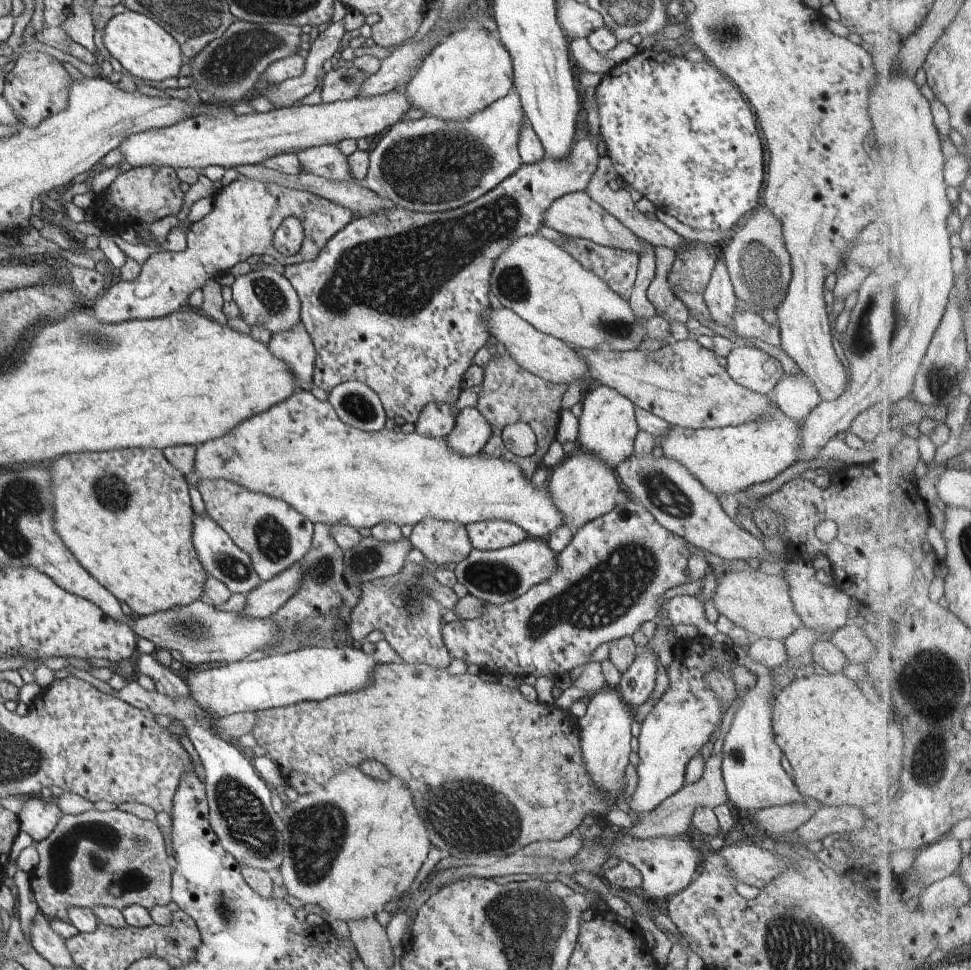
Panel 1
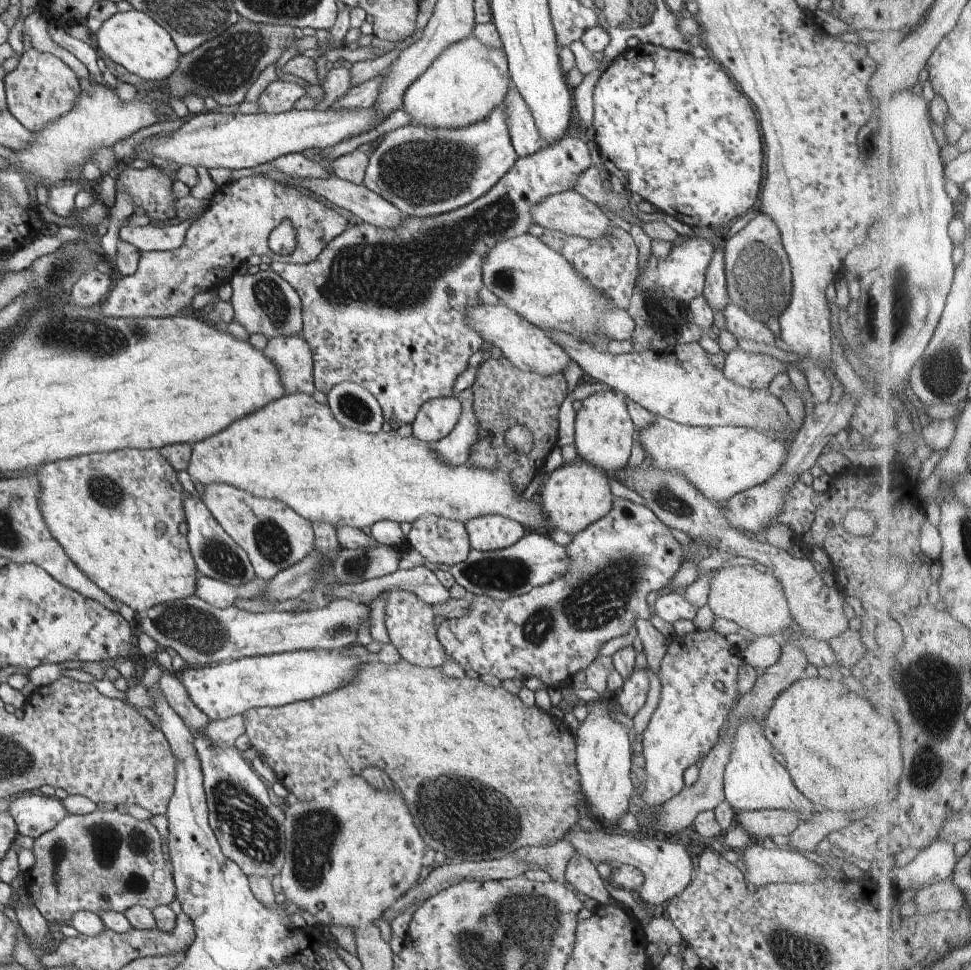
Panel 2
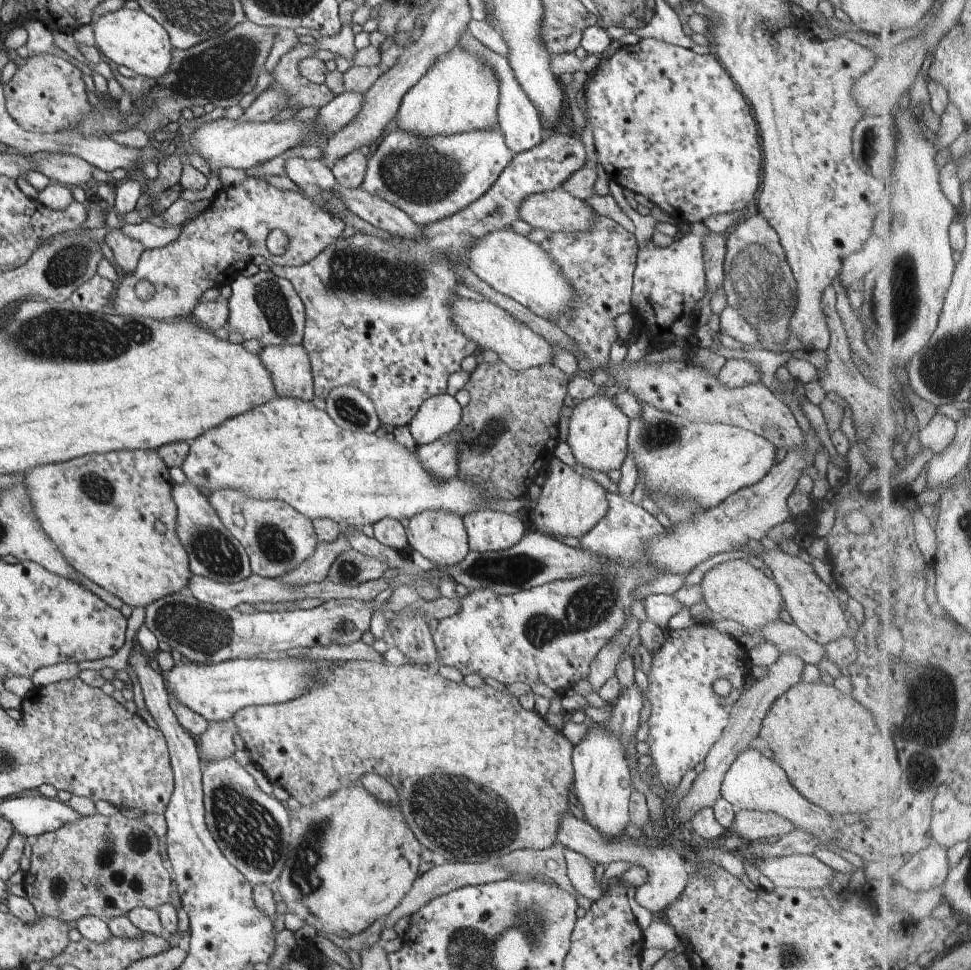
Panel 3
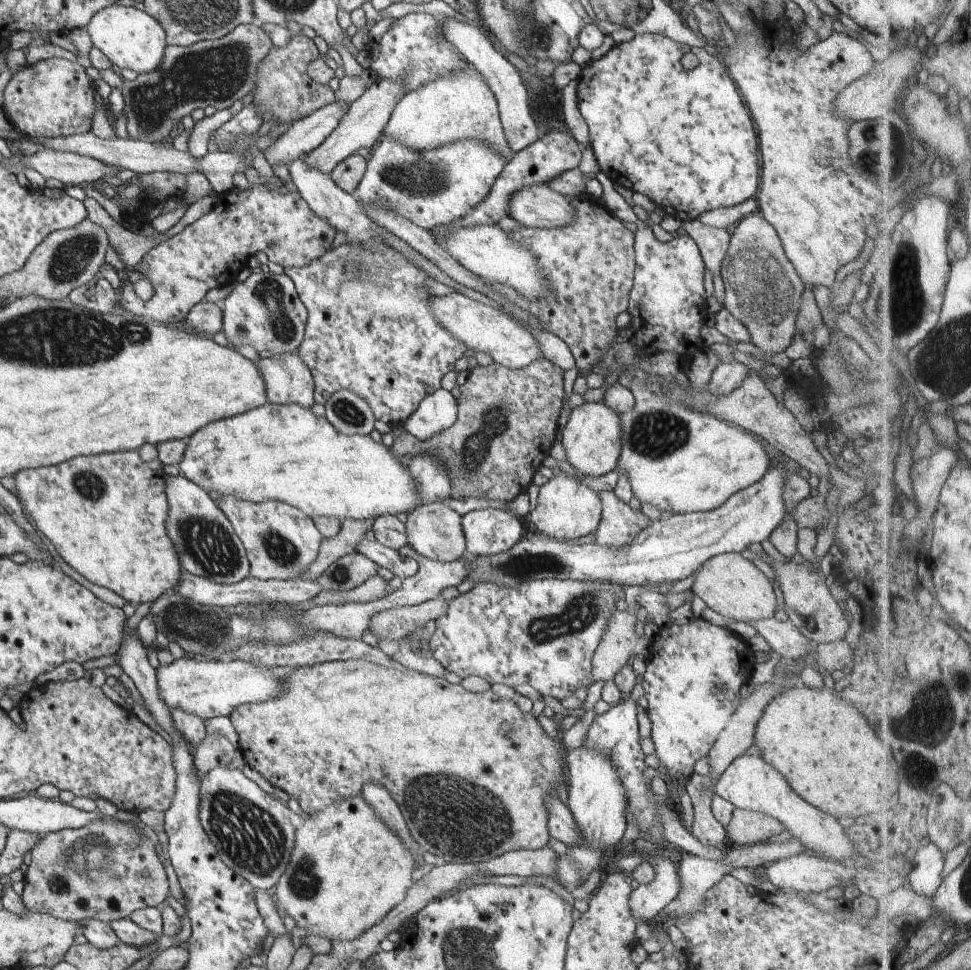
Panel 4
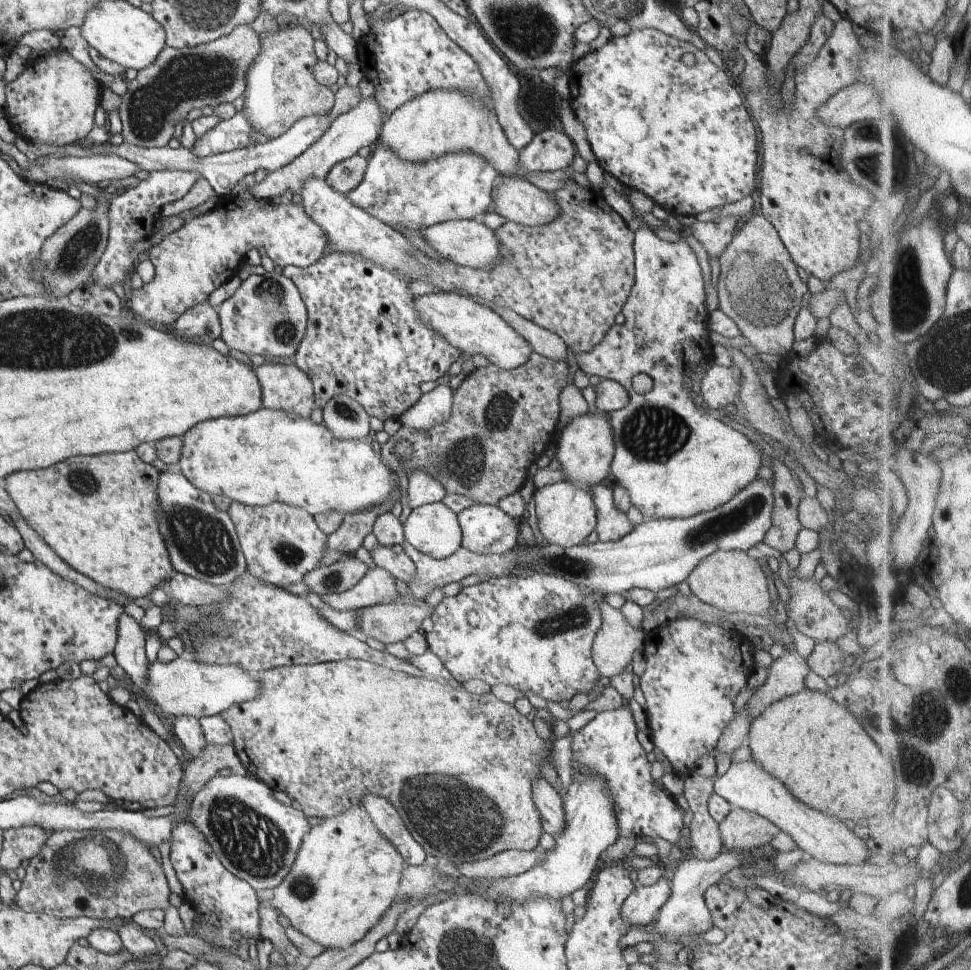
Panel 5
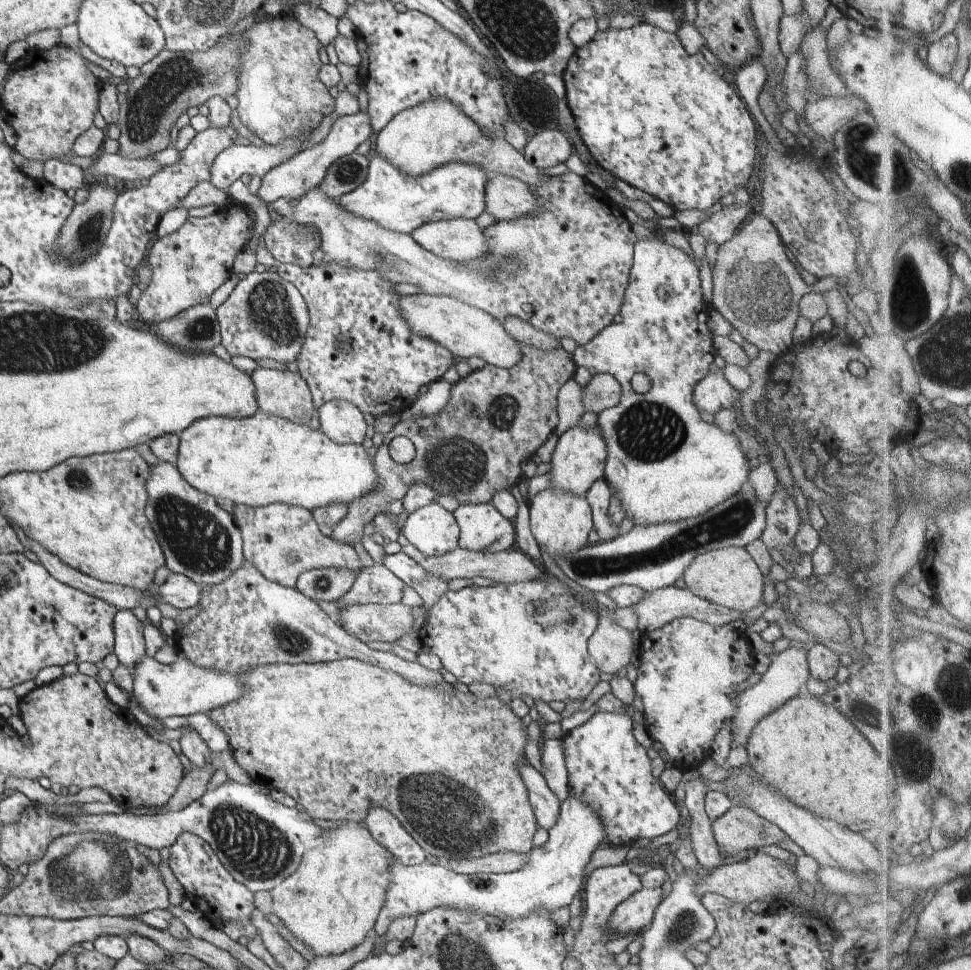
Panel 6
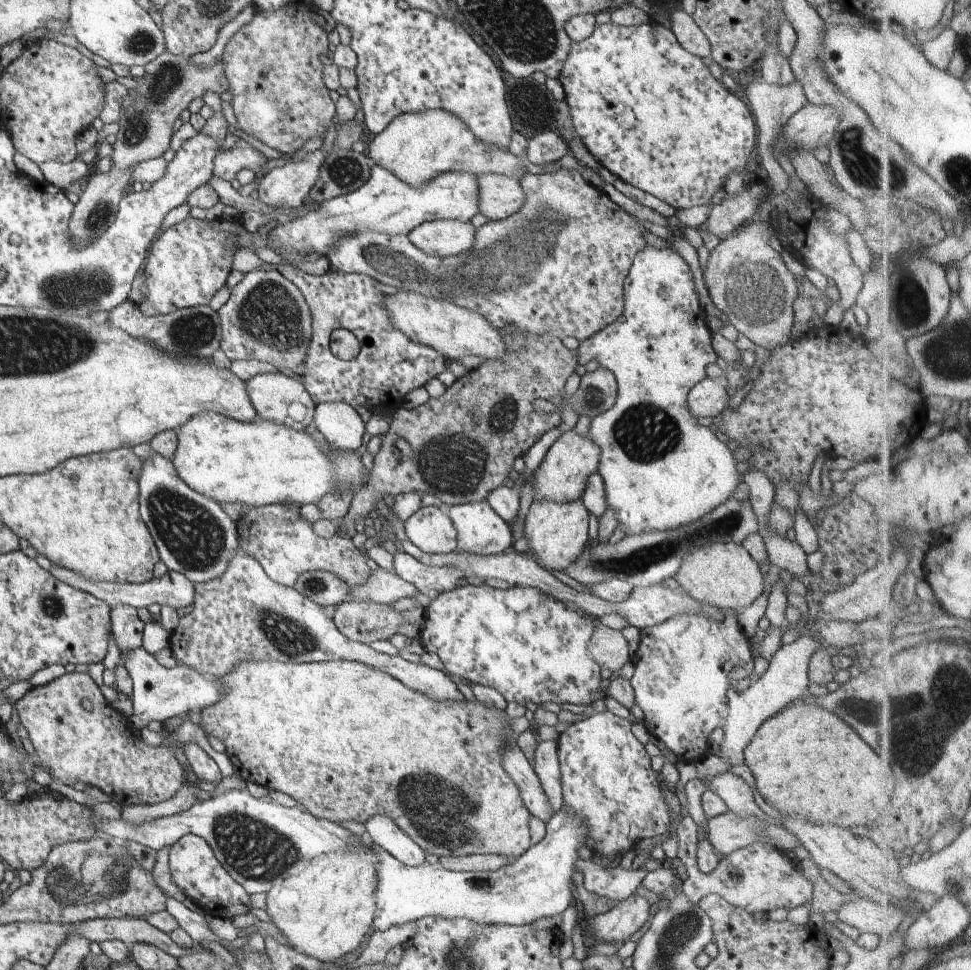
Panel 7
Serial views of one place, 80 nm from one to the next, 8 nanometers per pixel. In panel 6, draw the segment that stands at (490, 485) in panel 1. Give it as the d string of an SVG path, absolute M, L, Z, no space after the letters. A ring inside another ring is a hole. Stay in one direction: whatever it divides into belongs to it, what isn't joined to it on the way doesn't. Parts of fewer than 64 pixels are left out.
M258 411L254 416L248 418L232 418L232 417L215 417L209 416L195 420L190 426L187 426L179 434L180 448L177 454L175 467L180 471L186 482L190 483L196 490L209 494L214 498L222 498L222 500L232 500L236 505L246 505L250 507L266 506L272 503L284 503L286 505L294 505L307 508L312 512L315 508L326 506L330 503L348 503L364 496L366 493L377 489L379 485L378 475L375 473L373 460L368 458L367 445L339 445L332 442L320 430L314 431L309 428L308 422L294 422L268 414L264 411Z

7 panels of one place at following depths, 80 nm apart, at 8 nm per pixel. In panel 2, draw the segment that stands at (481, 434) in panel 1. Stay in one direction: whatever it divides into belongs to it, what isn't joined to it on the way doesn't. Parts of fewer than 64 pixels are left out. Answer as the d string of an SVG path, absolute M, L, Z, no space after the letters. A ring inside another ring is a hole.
M471 388L458 394L461 405L461 415L450 434L439 441L431 443L437 459L448 466L464 465L469 460L469 450L477 441L478 421L473 413L474 395Z

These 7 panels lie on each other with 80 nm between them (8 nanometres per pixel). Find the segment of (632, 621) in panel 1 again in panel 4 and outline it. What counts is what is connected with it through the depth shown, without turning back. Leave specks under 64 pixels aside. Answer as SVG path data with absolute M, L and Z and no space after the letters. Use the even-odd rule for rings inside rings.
M600 491L598 496L602 503L602 514L594 532L594 543L623 549L651 523L645 514L633 512L628 504L620 501L614 491ZM546 579L546 580L531 580L523 582L517 587L509 587L506 585L495 585L493 582L480 582L476 583L476 586L466 593L460 593L460 595L454 599L450 599L447 604L445 613L442 613L435 620L434 633L427 638L429 644L430 653L436 660L440 661L440 664L444 666L446 670L458 674L460 678L466 678L467 676L481 676L493 685L496 682L500 684L507 684L514 689L520 685L530 685L534 690L537 690L541 695L549 694L554 696L558 700L562 700L576 691L577 688L588 688L593 682L593 654L600 644L602 635L607 628L607 622L615 607L616 599L624 596L624 589L619 586L610 585L609 583L586 583L571 580L560 579Z

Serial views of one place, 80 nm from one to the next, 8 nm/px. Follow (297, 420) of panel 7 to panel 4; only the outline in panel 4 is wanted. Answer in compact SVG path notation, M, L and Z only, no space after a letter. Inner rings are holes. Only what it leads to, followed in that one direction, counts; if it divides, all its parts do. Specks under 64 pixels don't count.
M297 352L262 355L256 363L266 385L267 402L310 409L315 403L314 381Z

